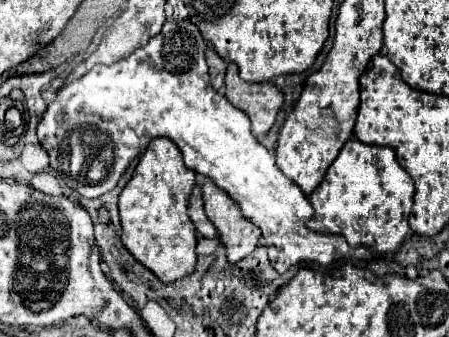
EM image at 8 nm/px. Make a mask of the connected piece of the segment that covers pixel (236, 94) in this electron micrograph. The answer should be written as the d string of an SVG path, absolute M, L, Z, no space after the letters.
M232 62L228 64L224 84L226 84L226 98L236 108L246 112L248 118L252 120L252 134L266 136L276 122L278 108L284 102L282 92L272 82L262 84L244 82L238 76L238 68Z

